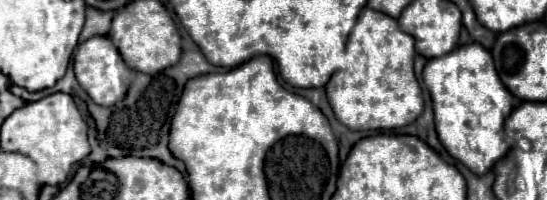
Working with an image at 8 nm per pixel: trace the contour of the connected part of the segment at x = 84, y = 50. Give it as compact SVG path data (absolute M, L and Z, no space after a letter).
M92 37L78 45L74 53L74 73L80 87L90 95L90 99L102 107L110 107L126 97L130 87L130 69L118 55L118 49L108 37Z

